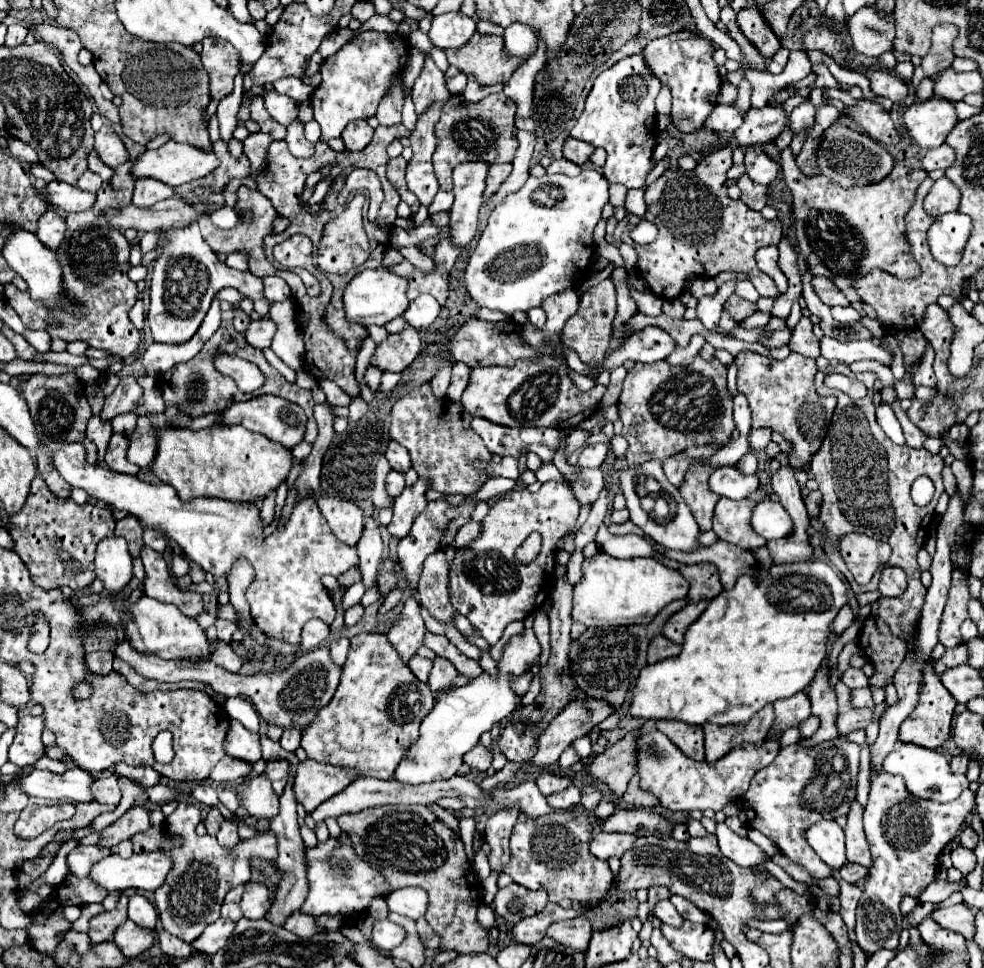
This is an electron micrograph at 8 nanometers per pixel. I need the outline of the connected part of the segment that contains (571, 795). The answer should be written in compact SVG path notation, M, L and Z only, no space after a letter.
M569 787L565 791L559 791L559 793L553 793L547 797L547 803L551 807L571 807L577 801L581 801L581 791L577 787Z

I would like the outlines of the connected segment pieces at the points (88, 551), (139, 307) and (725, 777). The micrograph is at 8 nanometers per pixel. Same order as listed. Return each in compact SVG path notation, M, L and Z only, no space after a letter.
M35 477L21 513L9 519L7 529L15 541L15 551L27 565L35 585L40 586L41 582L41 588L47 590L62 586L87 587L95 579L95 547L101 539L113 537L115 517L107 507L95 507L89 503L77 505L71 499L57 499L45 481Z
M137 301L137 303L133 305L129 317L131 317L131 321L133 321L133 325L135 325L137 329L143 329L143 321L145 321L145 315L143 315L143 301Z
M661 731L643 733L641 737L637 737L637 743L637 773L641 777L639 785L643 791L653 793L669 811L721 811L727 803L741 797L745 789L749 789L749 781L753 779L753 775L769 765L779 753L779 741L765 739L763 747L739 747L717 763L709 765L705 761L699 763L683 755Z

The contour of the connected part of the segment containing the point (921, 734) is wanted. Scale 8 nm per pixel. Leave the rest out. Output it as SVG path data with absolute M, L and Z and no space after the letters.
M925 663L925 669L921 671L921 675L923 675L923 683L921 683L921 693L919 693L919 703L917 703L917 709L901 723L899 741L915 743L915 745L921 745L921 747L927 747L927 749L937 749L949 737L951 717L953 717L953 709L955 709L957 701L941 685L941 679L935 675L935 669L929 663Z

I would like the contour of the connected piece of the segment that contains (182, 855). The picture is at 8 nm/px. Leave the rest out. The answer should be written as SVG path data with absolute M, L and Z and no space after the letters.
M183 801L167 817L165 829L169 831L169 835L181 835L181 837L185 837L185 843L181 847L175 847L169 841L165 841L161 845L161 849L171 853L173 869L169 871L165 883L155 891L155 901L157 901L157 909L161 915L163 927L171 935L175 935L187 943L197 939L209 923L219 919L219 907L221 907L227 891L231 891L239 883L249 881L253 859L275 861L278 857L277 837L271 829L267 829L251 839L239 839L239 843L233 849L225 849L219 845L219 841L215 837L211 837L211 835L199 837L195 833L197 818L201 818L201 812L197 806L183 803Z

